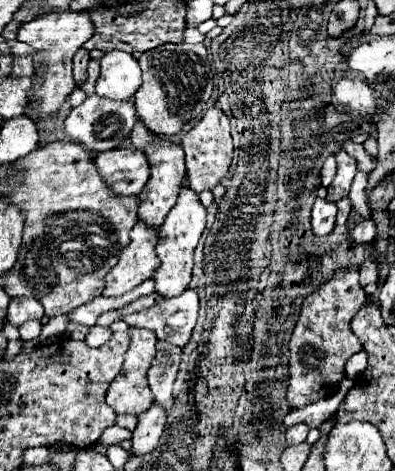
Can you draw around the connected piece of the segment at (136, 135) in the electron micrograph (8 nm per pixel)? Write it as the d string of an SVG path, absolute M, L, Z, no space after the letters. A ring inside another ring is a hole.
M137 121L129 137L131 137L131 141L133 141L135 149L143 149L143 147L145 147L145 143L147 143L147 139L149 139L149 135L151 135L151 133L149 133L149 129L147 129L141 121Z

